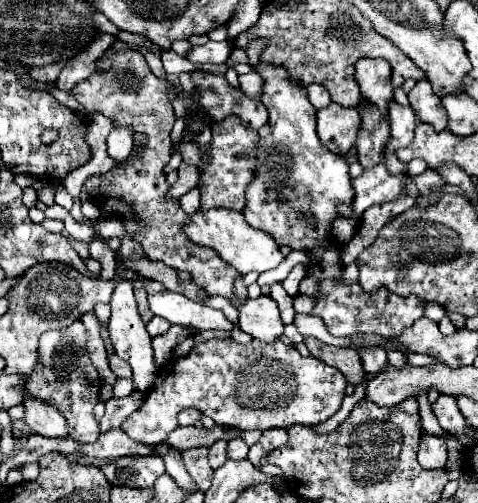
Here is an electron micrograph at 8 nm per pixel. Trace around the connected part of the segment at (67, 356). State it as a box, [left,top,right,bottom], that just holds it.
[26,321,102,443]

